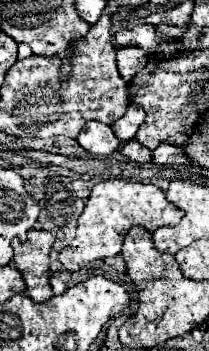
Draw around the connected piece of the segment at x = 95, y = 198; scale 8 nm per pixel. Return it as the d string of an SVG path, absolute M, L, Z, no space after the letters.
M108 179L96 183L96 187L90 193L90 199L84 207L84 213L78 219L78 231L76 239L72 241L70 247L66 247L60 253L60 263L66 271L78 271L90 261L96 259L106 259L106 257L116 257L120 253L122 241L126 233L140 225L146 231L154 233L158 227L168 227L180 223L184 217L184 211L180 211L176 205L168 203L166 195L162 189L154 185L144 185L144 183L134 183L134 181L124 181L124 179Z

